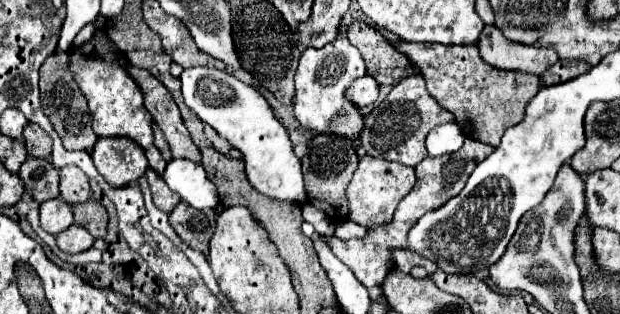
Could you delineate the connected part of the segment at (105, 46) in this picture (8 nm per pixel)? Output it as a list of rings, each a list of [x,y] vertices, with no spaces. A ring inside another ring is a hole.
[[[95,33],[91,41],[71,51],[71,71],[77,85],[81,87],[83,95],[89,101],[93,131],[97,133],[97,137],[115,137],[115,135],[131,137],[137,145],[143,147],[149,159],[149,167],[161,175],[165,169],[165,159],[161,157],[159,149],[153,145],[151,115],[143,107],[143,95],[137,83],[127,75],[127,69],[119,63],[115,43],[111,43],[103,33]]]

